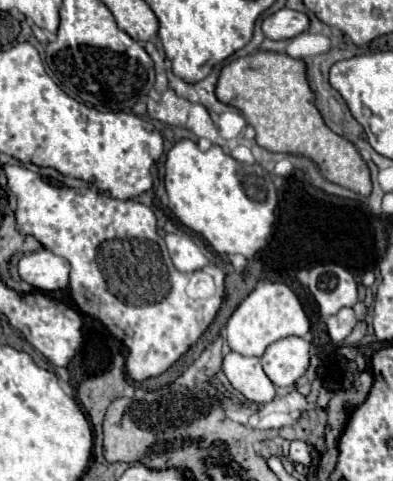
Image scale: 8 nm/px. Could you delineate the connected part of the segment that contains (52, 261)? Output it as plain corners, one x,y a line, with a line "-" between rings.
49,250
25,254
19,262
19,276
41,292
65,290
69,286
69,262

